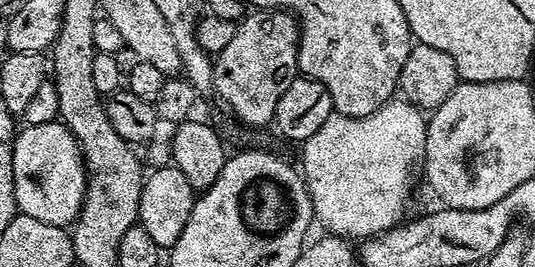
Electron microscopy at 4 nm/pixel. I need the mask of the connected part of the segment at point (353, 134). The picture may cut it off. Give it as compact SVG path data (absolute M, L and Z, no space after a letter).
M403 100L387 102L378 112L361 118L333 113L302 143L304 183L308 185L312 212L317 223L325 226L329 235L349 240L363 240L385 233L401 225L412 194L412 169L417 169L424 153L426 118L416 107Z

